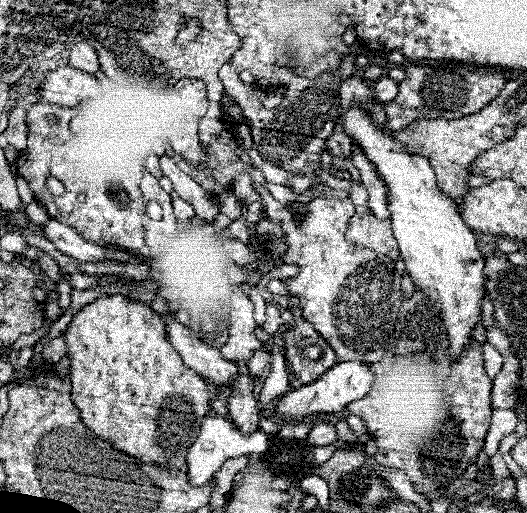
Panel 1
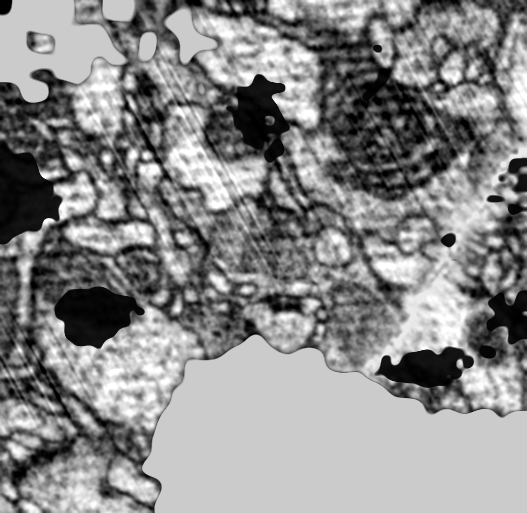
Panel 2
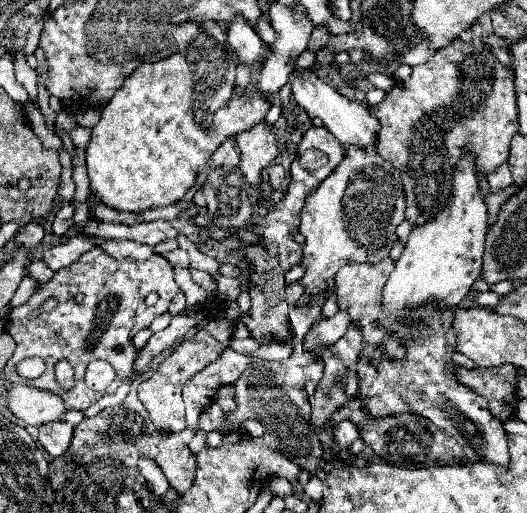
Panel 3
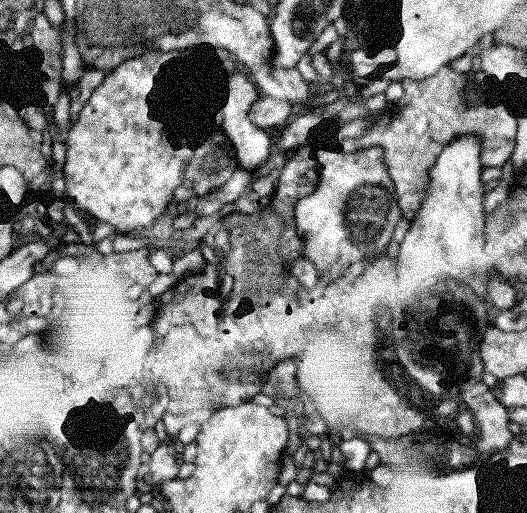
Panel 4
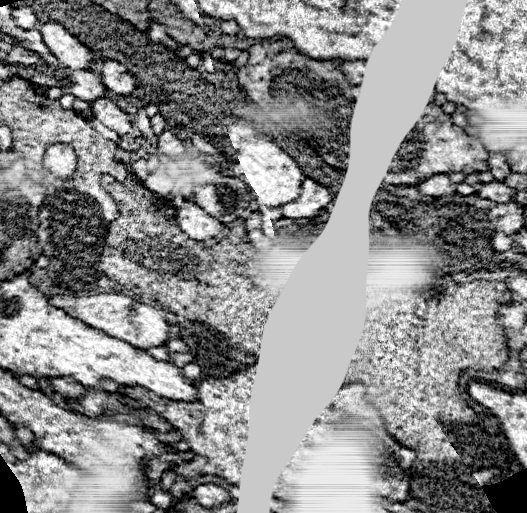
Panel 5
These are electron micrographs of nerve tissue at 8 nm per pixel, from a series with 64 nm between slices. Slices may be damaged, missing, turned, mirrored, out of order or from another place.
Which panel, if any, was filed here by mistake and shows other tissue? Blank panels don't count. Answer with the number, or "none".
5

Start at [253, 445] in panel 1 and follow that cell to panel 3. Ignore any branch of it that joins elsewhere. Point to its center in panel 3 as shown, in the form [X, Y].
[251, 50]

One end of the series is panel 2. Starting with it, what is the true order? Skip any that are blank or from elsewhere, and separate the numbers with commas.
2, 4, 3, 1

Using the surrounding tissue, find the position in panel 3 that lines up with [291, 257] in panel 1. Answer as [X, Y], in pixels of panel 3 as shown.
[288, 246]

